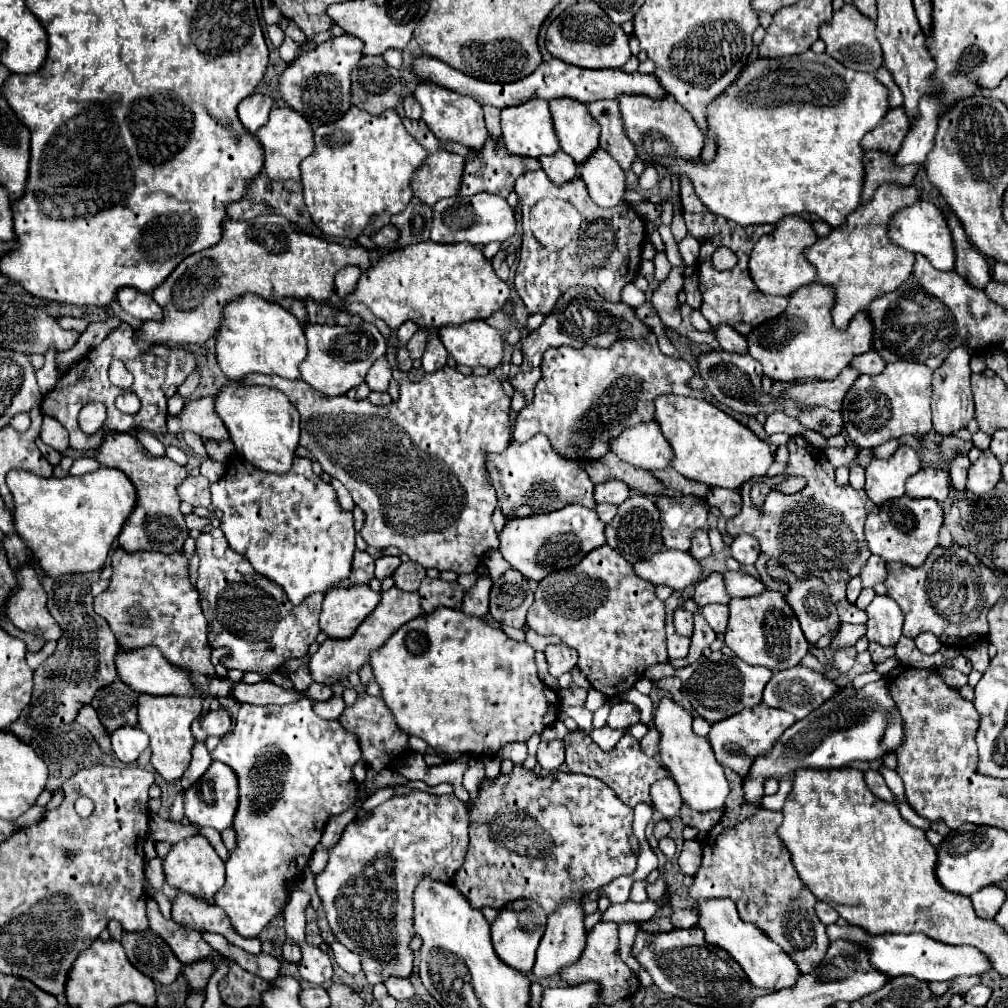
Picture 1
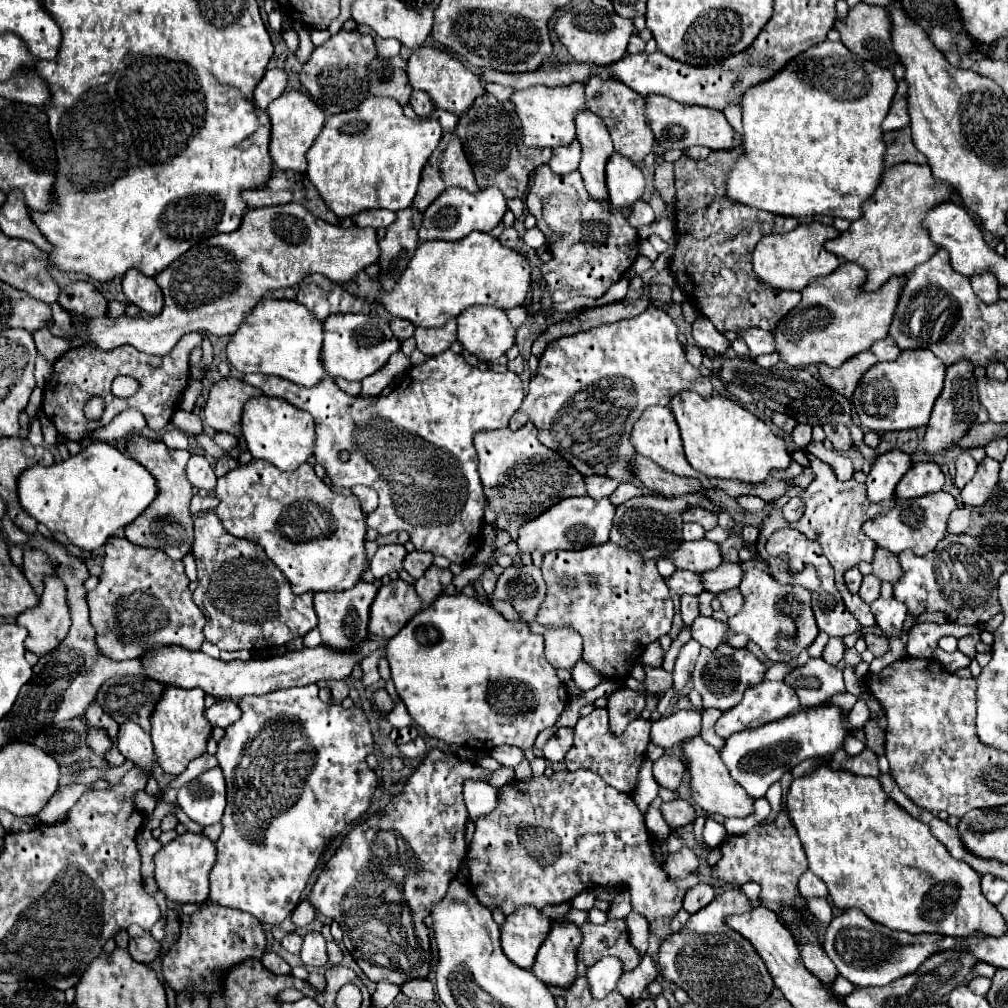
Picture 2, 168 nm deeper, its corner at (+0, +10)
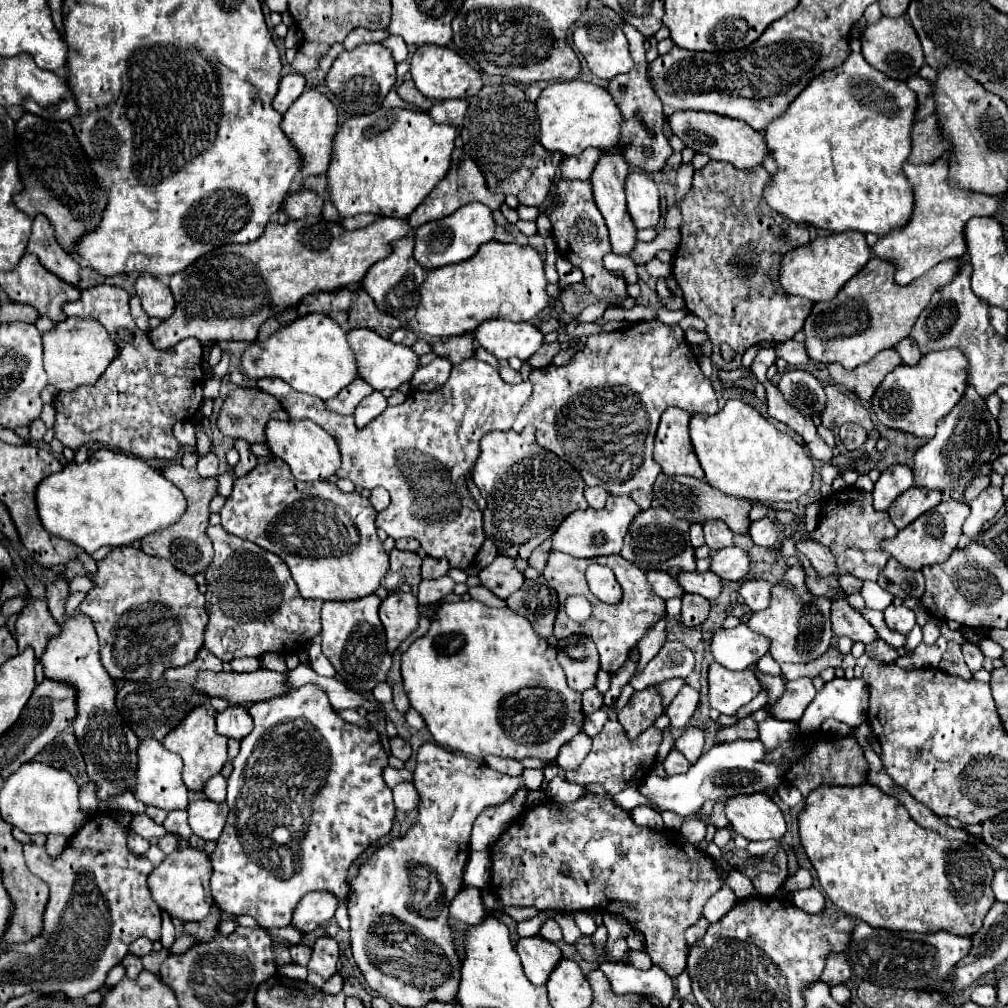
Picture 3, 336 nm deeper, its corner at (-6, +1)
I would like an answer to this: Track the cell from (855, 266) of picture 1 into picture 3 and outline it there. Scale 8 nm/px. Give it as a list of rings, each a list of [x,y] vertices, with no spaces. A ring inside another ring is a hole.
[[[947,155],[939,157],[931,165],[911,165],[911,163],[903,165],[903,173],[913,189],[915,209],[911,213],[911,219],[905,223],[905,227],[885,233],[871,247],[873,257],[879,257],[895,265],[897,285],[907,285],[909,281],[927,273],[931,267],[935,267],[941,261],[963,257],[965,255],[963,227],[967,219],[971,219],[973,215],[979,215],[979,217],[993,215],[1001,207],[1001,199],[995,199],[991,195],[987,197],[975,191],[951,189],[947,185],[947,171],[949,171]]]

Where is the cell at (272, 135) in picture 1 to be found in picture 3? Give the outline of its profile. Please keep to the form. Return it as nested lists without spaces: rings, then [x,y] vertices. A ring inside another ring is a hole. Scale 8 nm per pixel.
[[[307,89],[283,113],[281,129],[287,135],[287,139],[291,141],[291,145],[295,147],[295,151],[299,151],[299,157],[303,159],[301,161],[301,173],[303,175],[323,175],[327,171],[333,137],[337,133],[337,111],[335,111],[333,103],[323,93],[319,93],[317,89]]]

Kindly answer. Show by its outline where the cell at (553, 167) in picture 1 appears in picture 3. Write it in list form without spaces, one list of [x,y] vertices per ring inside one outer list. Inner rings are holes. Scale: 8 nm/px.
[[[589,147],[579,157],[565,157],[561,163],[561,177],[563,179],[589,179],[591,171],[599,159],[601,151],[595,147]]]

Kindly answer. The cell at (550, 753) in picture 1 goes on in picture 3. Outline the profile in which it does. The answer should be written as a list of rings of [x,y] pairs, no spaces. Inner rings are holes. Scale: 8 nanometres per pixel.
[[[577,733],[569,743],[565,743],[555,759],[555,763],[563,769],[563,771],[569,771],[569,769],[575,769],[579,767],[579,763],[583,763],[583,759],[587,757],[587,751],[591,749],[591,737],[587,733]]]

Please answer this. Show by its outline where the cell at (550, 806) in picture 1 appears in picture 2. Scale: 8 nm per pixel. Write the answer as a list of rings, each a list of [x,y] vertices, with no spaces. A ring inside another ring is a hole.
[[[589,770],[555,772],[553,776],[539,776],[535,782],[513,780],[501,790],[499,806],[495,812],[477,820],[475,836],[469,844],[469,888],[487,908],[499,908],[503,914],[511,914],[519,906],[543,908],[547,904],[561,904],[573,900],[581,890],[599,886],[627,888],[631,894],[631,906],[635,912],[647,918],[649,930],[659,942],[673,934],[671,918],[683,908],[683,896],[689,888],[699,884],[699,874],[687,874],[685,878],[669,878],[653,856],[653,842],[647,834],[643,814],[635,806],[629,794],[621,794],[605,784],[597,774]]]

